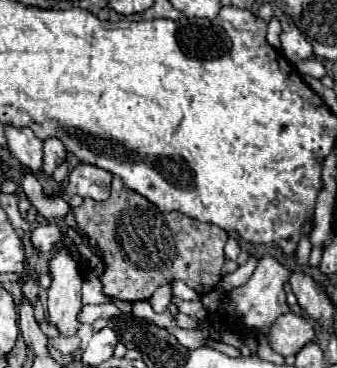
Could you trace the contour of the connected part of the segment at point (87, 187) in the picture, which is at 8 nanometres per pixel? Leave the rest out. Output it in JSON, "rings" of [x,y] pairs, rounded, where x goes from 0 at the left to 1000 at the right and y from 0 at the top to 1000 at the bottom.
{"rings":[[[234,443],[205,470],[205,497],[181,503],[181,514],[157,524],[157,535],[187,535],[187,530],[199,535],[240,530],[240,535],[270,535],[282,546],[318,546],[318,535],[329,530],[329,470],[264,443]]]}

